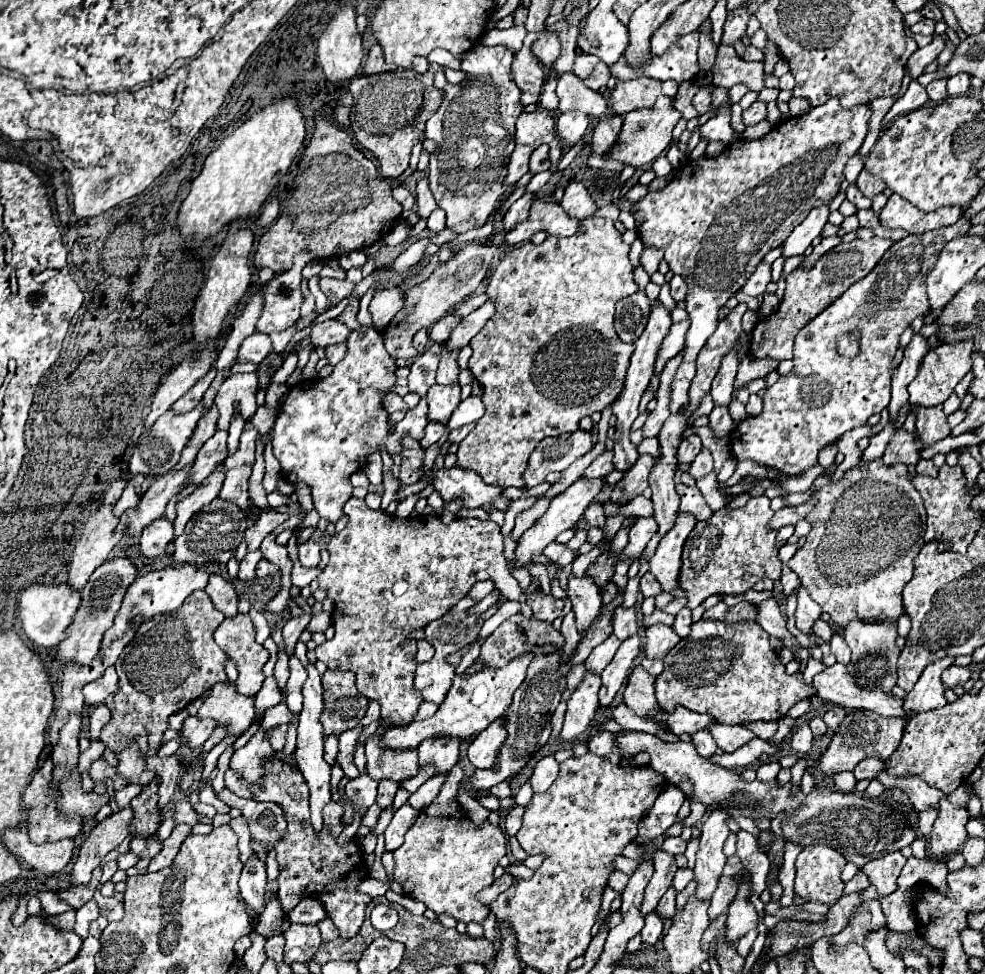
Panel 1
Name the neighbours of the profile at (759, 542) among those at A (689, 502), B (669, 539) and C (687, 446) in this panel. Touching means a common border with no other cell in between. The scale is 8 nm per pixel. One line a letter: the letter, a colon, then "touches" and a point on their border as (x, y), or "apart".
A: touches (706, 519)
B: touches (681, 553)
C: apart

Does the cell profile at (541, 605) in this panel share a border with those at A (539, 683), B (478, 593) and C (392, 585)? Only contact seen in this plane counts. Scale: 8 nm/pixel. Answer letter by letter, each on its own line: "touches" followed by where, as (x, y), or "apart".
A: apart
B: apart
C: touches (529, 606)

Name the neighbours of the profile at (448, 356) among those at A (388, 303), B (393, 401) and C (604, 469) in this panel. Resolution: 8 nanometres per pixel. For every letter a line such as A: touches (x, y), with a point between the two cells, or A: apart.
A: apart
B: apart
C: apart

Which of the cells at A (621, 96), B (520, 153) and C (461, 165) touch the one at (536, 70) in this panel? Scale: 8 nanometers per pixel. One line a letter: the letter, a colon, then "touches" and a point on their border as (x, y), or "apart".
A: apart
B: apart
C: touches (514, 82)

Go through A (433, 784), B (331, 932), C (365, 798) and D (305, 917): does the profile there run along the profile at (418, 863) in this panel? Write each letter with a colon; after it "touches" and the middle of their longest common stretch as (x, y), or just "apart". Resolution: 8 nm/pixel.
A: touches (436, 796)
B: apart
C: apart
D: apart

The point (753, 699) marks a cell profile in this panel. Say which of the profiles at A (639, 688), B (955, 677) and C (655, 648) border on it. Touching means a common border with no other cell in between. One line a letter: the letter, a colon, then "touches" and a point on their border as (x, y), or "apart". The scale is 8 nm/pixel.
A: touches (655, 695)
B: apart
C: touches (670, 650)

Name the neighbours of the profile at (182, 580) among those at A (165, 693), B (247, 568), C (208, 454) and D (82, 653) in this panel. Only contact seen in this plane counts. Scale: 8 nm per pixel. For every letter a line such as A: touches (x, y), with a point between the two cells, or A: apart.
A: touches (173, 611)
B: apart
C: apart
D: touches (117, 613)

